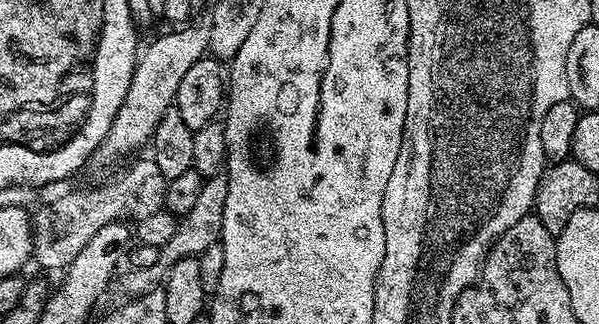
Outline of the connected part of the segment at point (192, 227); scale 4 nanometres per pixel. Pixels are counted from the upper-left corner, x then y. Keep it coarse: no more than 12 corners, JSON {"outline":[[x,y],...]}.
{"outline":[[225,174],[209,176],[156,265],[123,281],[127,296],[157,288],[184,257],[220,242]]}

